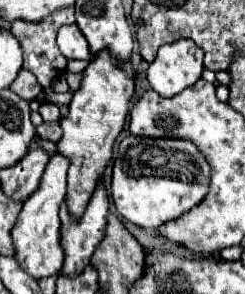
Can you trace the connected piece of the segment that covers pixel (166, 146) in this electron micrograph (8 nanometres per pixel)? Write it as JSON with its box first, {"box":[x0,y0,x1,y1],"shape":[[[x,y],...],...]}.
{"box":[112,136,210,230],"shape":[[[126,136],[118,146],[112,174],[112,198],[116,210],[132,224],[156,230],[190,212],[206,198],[210,186],[210,166],[192,140]]]}

